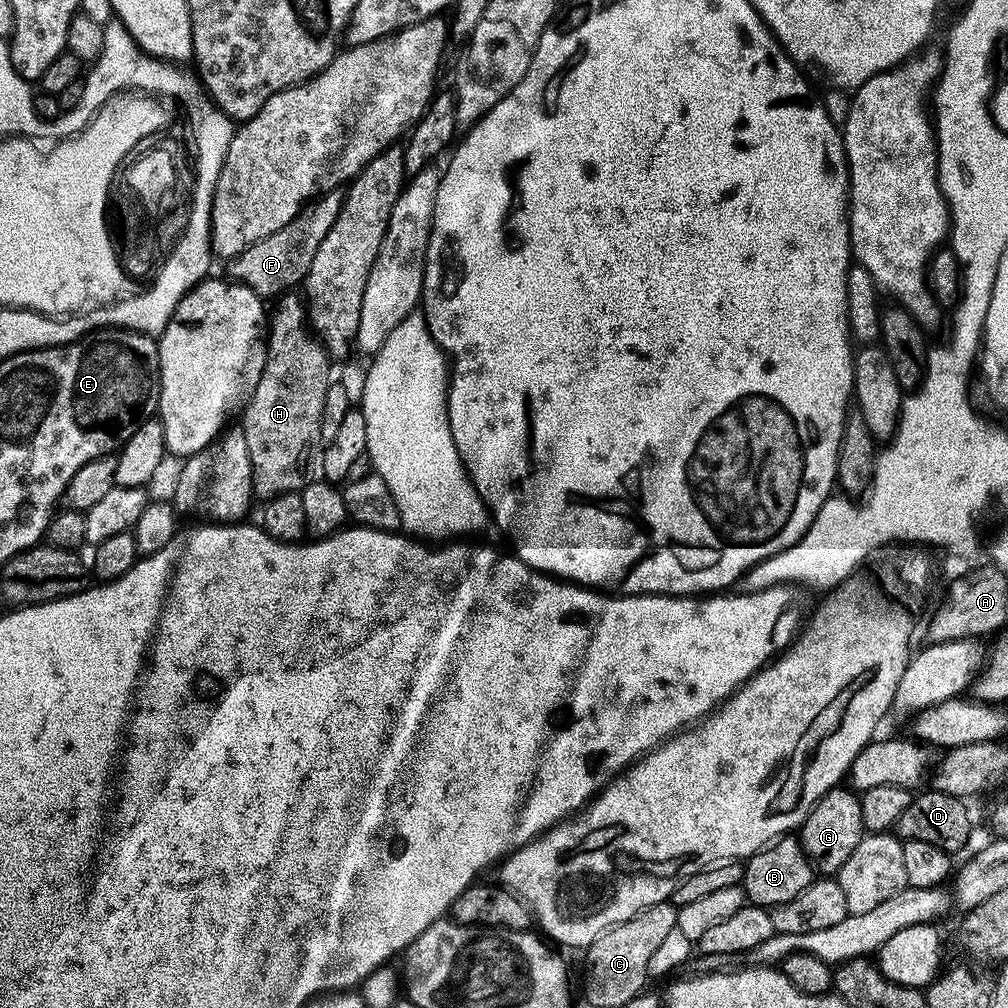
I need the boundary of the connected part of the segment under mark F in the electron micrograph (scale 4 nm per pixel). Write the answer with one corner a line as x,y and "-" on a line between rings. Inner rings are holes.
326,192
323,196
307,203
304,208
282,230
274,230
270,238
262,238
262,242
254,242
242,254
227,261
227,275
233,281
245,284
254,294
262,298
279,297
281,294
295,289
303,281
310,270
310,262
314,262
314,254
318,254
318,246
322,246
322,238
334,226
334,218
338,218
338,210
344,201
344,192

